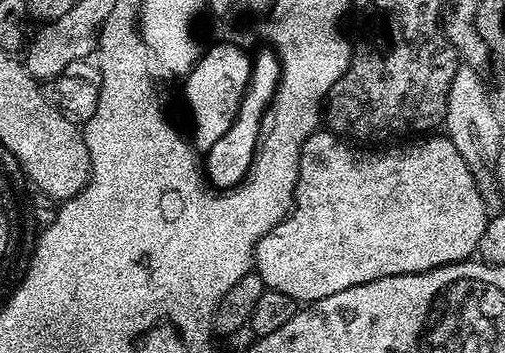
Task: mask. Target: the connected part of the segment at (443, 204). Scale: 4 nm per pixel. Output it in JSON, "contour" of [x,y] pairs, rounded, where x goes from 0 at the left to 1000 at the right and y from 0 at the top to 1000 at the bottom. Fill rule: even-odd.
{"contour":[[[630,365],[622,371],[616,388],[608,388],[608,399],[596,425],[588,544],[580,552],[578,601],[558,632],[539,643],[509,688],[505,768],[507,776],[515,779],[527,816],[552,830],[568,830],[568,841],[610,864],[626,847],[655,841],[655,830],[671,830],[679,819],[695,819],[703,807],[719,807],[758,785],[820,779],[822,773],[838,773],[863,756],[875,756],[887,745],[923,742],[943,714],[949,671],[956,671],[956,649],[964,629],[960,575],[952,567],[956,541],[937,510],[925,456],[917,456],[909,422],[901,422],[901,411],[879,380],[865,380],[873,377],[857,377],[848,388],[804,402],[800,411],[778,411],[768,422],[725,422],[721,414],[701,411],[697,402],[677,394],[675,385],[659,380],[650,365]]]}

